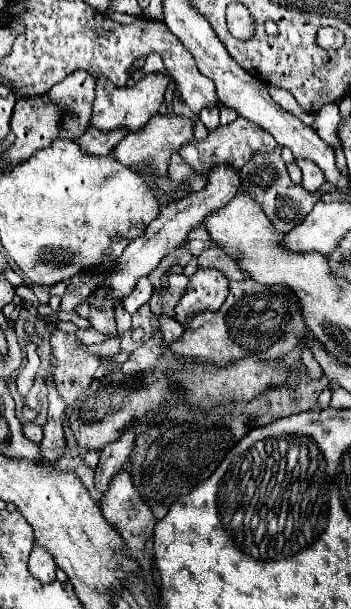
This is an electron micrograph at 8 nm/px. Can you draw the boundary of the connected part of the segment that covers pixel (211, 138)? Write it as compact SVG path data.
M237 118L235 122L227 124L227 126L219 126L215 132L211 132L205 140L201 142L189 142L185 144L179 154L181 158L191 164L191 168L201 174L207 176L215 166L231 166L235 170L241 170L247 162L253 160L253 154L269 154L277 148L275 138L269 132L263 132L263 128L259 128L255 122L247 120L247 118Z

